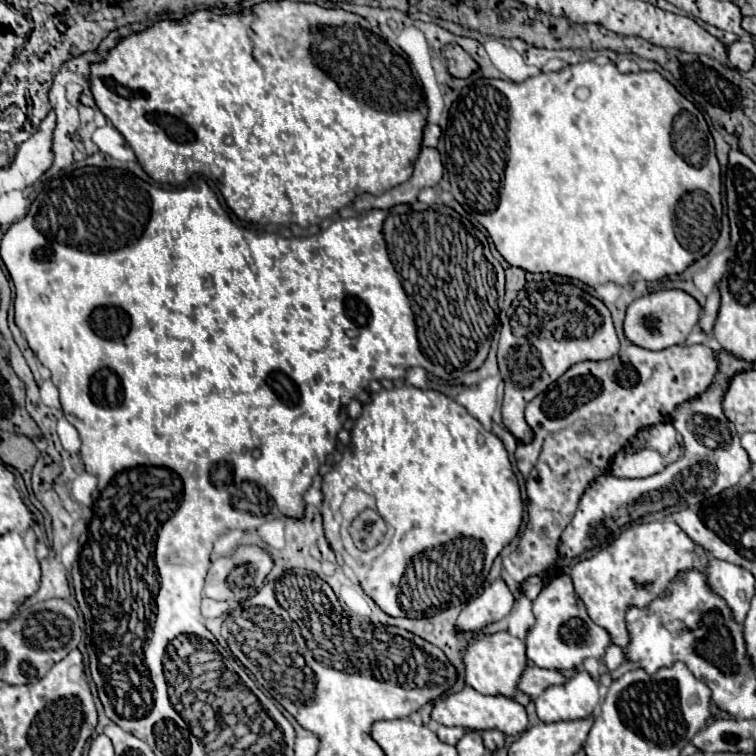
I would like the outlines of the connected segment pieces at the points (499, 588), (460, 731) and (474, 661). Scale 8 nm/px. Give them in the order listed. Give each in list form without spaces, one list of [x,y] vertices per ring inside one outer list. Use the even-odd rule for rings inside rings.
[[[497,579],[493,585],[489,585],[483,595],[477,599],[471,599],[467,605],[463,605],[463,611],[457,617],[455,629],[459,633],[475,633],[483,627],[503,619],[509,615],[513,607],[513,595],[507,589],[503,579]]]
[[[439,727],[437,729],[437,737],[443,741],[443,743],[449,743],[449,745],[457,745],[457,741],[465,735],[467,731],[463,727]]]
[[[495,633],[495,635],[477,635],[475,641],[465,651],[465,669],[467,669],[467,685],[483,695],[503,695],[515,699],[523,707],[531,703],[531,697],[521,693],[517,683],[521,673],[527,669],[529,661],[525,657],[525,643],[511,637],[509,633]]]

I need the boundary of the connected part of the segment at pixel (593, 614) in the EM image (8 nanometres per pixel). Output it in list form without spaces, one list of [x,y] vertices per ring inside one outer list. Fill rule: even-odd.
[[[655,521],[655,523],[635,523],[627,525],[611,543],[607,543],[595,557],[579,561],[571,579],[577,597],[585,603],[587,613],[593,623],[609,631],[615,645],[629,645],[629,631],[625,623],[625,613],[629,607],[649,607],[657,597],[665,595],[669,581],[679,573],[697,569],[705,573],[709,589],[725,599],[733,613],[733,621],[743,621],[749,611],[749,601],[755,595],[753,575],[739,565],[715,559],[707,549],[693,543],[693,539],[675,521]]]

